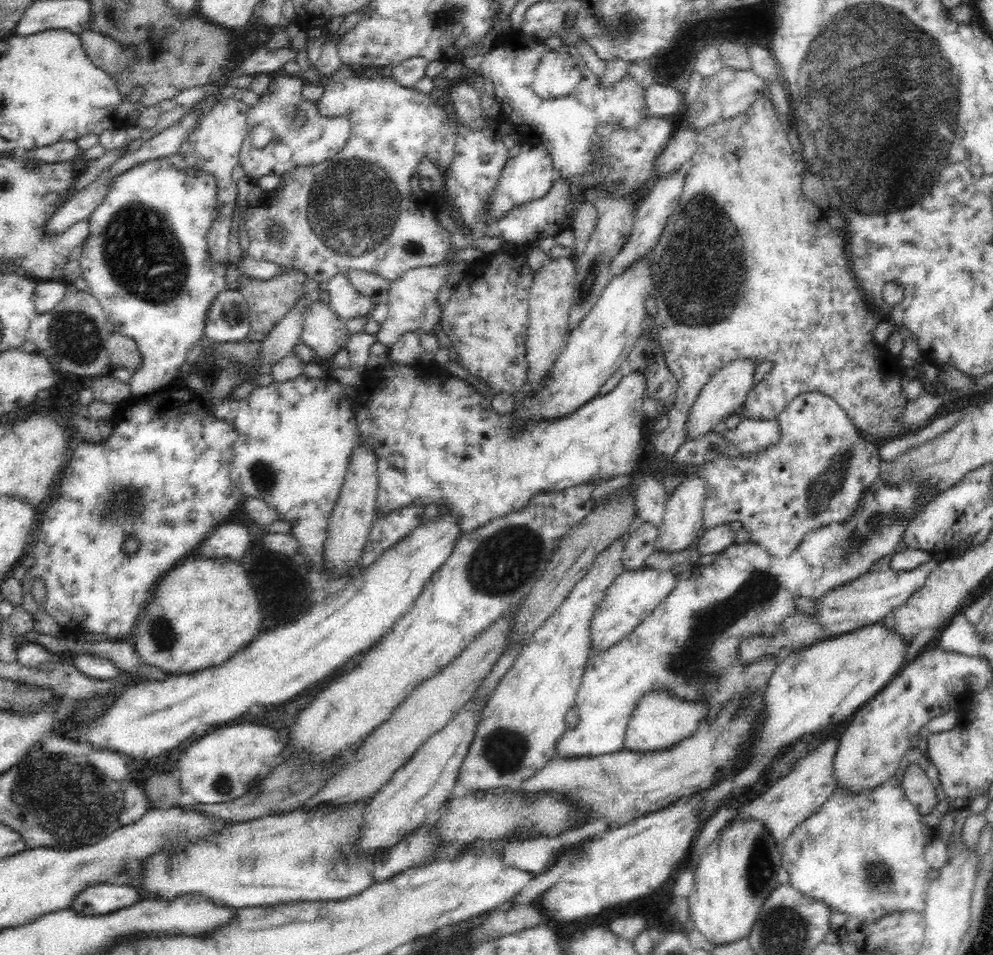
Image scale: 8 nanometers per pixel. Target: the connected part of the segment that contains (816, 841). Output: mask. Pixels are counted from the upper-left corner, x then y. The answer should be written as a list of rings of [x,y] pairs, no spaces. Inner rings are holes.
[[[917,747],[908,749],[902,756],[903,766],[879,787],[863,793],[846,793],[840,787],[825,800],[810,818],[801,822],[781,846],[782,868],[789,874],[789,883],[798,892],[821,900],[832,912],[844,912],[849,917],[856,916],[861,924],[870,924],[888,912],[910,910],[923,912],[927,899],[927,890],[934,874],[925,861],[925,849],[931,841],[929,828],[938,827],[941,818],[953,810],[940,787],[938,770],[928,761],[928,757]],[[906,764],[918,765],[936,789],[936,806],[930,814],[920,814],[907,799],[902,789],[902,769]]]

